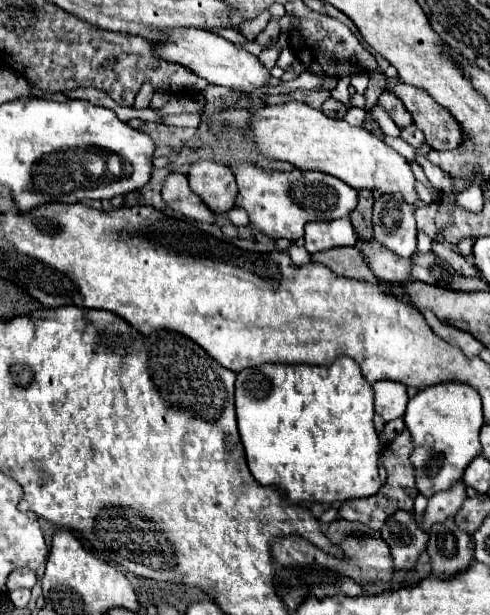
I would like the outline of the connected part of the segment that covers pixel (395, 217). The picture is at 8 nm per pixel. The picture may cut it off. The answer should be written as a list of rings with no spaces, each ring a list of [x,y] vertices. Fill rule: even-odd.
[[[379,196],[373,206],[373,242],[393,250],[401,258],[411,258],[417,250],[415,208],[399,196]]]

